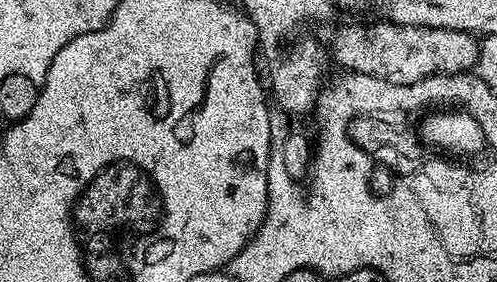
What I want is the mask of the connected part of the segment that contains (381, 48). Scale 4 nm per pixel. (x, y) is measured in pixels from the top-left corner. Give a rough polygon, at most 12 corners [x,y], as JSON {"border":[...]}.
{"border":[[378,22],[332,33],[344,72],[413,85],[470,72],[464,31]]}

